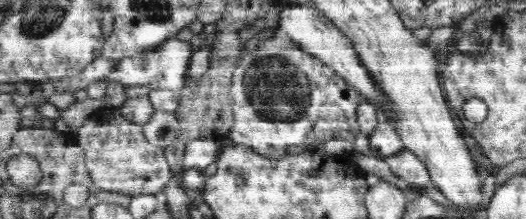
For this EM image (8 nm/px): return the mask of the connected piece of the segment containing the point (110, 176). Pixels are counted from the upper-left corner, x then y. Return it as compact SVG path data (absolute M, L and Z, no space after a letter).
M105 106L86 119L76 129L77 143L85 150L85 166L89 175L102 191L123 192L131 197L160 193L167 183L175 180L163 149L147 142L143 128L127 120L117 109Z

